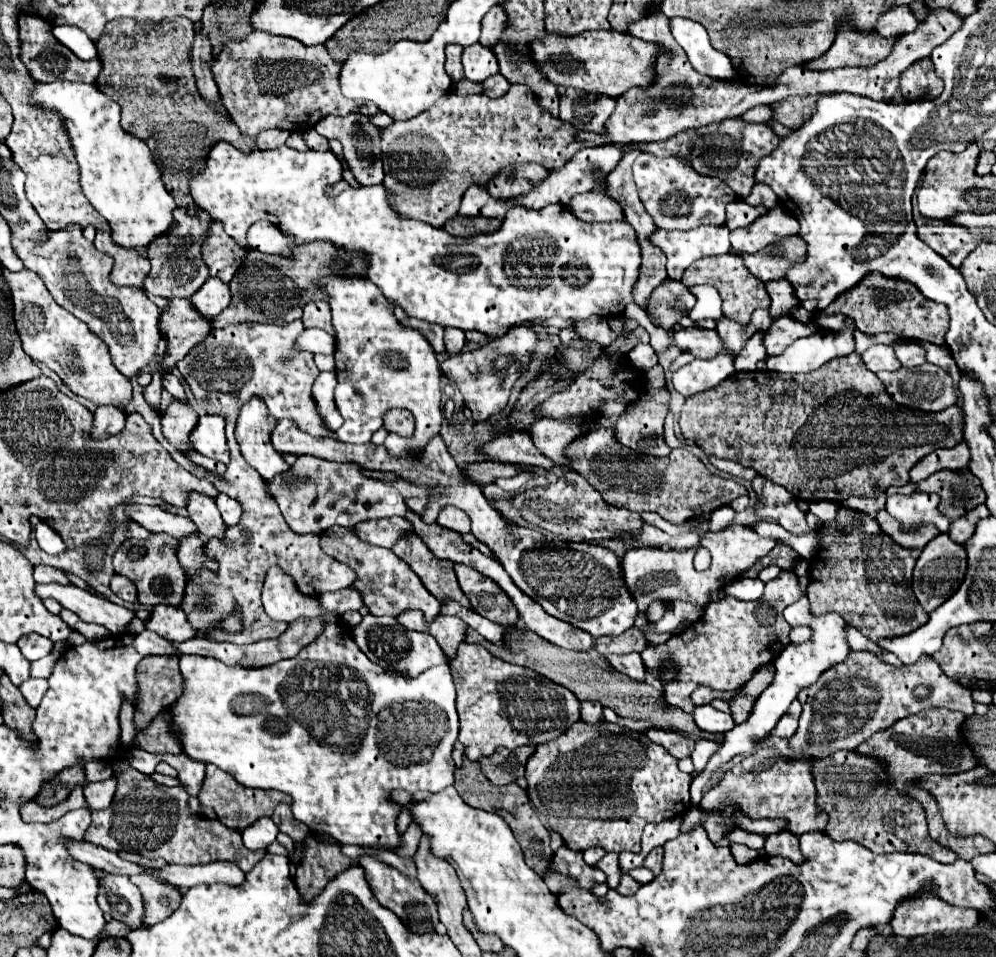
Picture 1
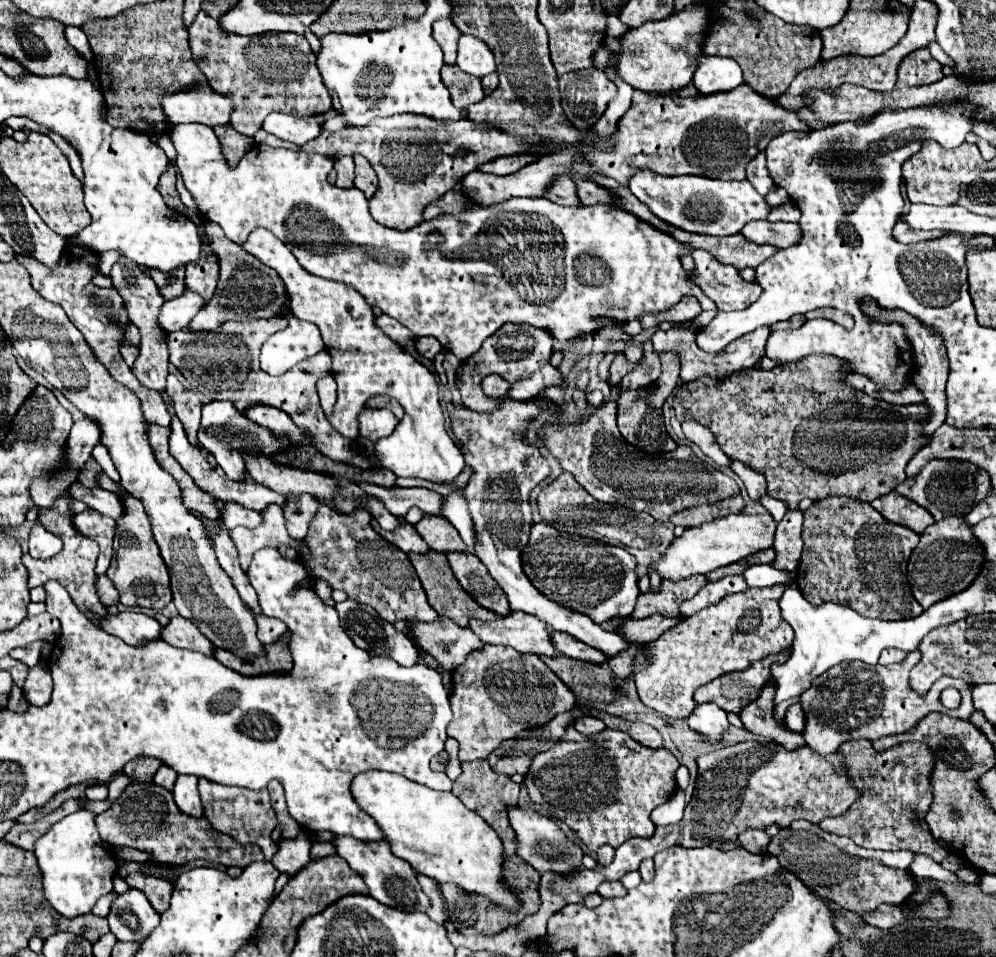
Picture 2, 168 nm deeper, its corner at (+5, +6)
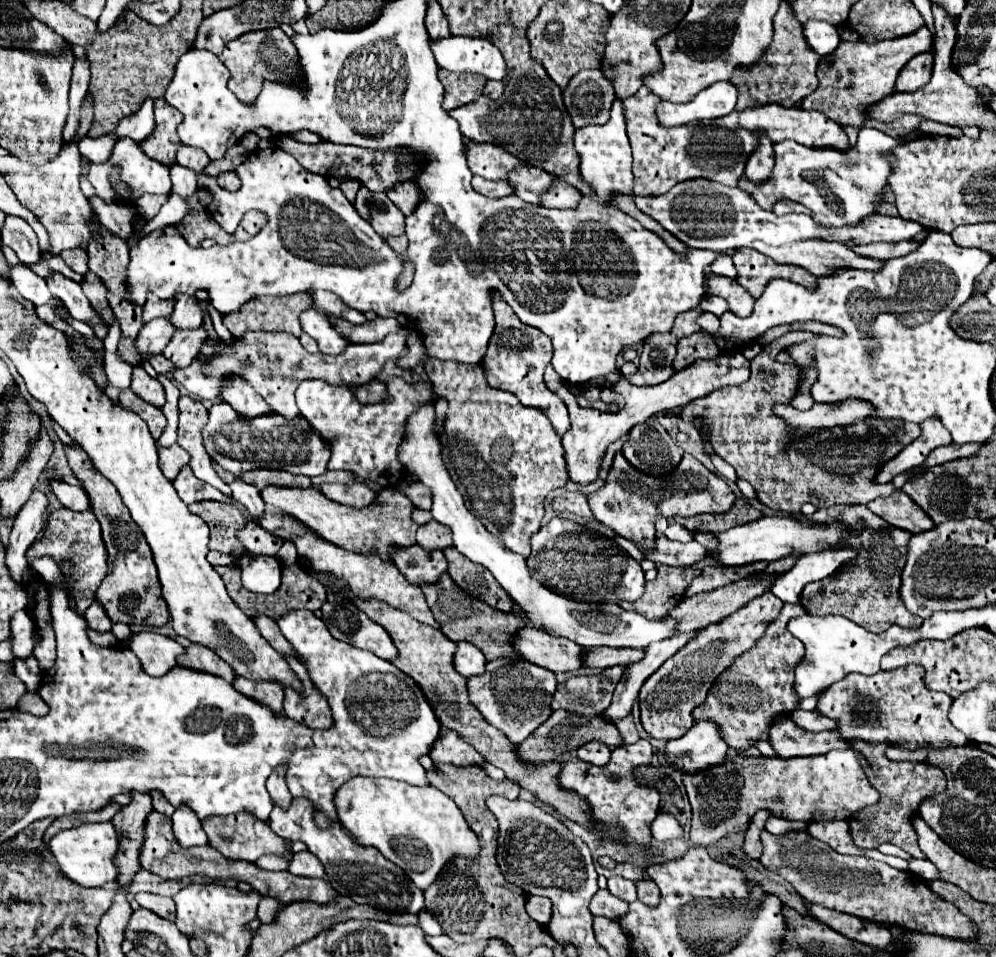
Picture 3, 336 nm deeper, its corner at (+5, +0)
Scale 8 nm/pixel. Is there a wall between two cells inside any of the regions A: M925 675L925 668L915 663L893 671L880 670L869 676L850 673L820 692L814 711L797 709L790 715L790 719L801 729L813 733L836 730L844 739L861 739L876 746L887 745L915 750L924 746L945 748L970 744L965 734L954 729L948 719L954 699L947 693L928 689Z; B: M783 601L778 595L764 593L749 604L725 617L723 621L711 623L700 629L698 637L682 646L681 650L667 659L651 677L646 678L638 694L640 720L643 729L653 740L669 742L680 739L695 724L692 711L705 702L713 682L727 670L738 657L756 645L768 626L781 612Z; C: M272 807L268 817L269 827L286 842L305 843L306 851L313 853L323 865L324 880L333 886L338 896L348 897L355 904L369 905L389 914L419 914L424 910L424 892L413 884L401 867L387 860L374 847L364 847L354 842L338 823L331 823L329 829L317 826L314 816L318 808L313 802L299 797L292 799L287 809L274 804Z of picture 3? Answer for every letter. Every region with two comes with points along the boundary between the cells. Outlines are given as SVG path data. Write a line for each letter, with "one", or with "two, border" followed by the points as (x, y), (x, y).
A: two, border (816, 709), (825, 716), (832, 718), (837, 723), (836, 729)
B: one
C: one

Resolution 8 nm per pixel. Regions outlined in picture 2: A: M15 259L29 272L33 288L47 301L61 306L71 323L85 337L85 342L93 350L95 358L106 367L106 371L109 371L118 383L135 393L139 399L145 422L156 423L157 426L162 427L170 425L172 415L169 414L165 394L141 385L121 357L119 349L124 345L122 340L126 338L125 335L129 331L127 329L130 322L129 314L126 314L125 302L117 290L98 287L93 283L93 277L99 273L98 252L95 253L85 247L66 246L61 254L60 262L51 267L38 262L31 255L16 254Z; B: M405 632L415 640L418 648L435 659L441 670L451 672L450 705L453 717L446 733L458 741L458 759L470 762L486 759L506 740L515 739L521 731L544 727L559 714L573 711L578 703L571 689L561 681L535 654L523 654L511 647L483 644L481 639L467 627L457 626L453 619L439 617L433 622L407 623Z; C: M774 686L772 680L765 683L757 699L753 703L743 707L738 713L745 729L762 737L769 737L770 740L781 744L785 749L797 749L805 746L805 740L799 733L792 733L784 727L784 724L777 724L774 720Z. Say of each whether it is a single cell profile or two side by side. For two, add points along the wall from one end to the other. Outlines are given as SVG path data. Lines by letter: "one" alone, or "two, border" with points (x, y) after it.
A: one
B: two, border (484, 645), (473, 650), (461, 664), (450, 671)
C: one

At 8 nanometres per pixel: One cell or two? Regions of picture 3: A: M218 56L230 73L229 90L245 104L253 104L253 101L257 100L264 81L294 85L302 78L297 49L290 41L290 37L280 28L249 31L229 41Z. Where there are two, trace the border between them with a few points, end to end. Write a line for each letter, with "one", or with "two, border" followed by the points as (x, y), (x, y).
A: one

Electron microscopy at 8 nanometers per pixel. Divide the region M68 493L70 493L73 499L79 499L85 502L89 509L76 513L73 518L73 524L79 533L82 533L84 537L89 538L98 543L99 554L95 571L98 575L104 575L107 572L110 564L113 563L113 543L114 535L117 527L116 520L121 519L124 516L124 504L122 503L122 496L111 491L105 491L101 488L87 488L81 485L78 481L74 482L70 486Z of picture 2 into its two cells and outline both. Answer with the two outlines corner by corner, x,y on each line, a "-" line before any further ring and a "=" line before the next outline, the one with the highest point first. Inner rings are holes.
78,481
70,486
68,493
73,499
85,502
90,509
99,511
102,515
108,516
113,520
121,519
124,516
124,504
122,496
101,488
87,488
=
87,509
76,513
73,524
79,533
98,543
99,554
95,571
98,575
104,575
110,564
113,563
113,543
117,527
116,520
102,515
99,511

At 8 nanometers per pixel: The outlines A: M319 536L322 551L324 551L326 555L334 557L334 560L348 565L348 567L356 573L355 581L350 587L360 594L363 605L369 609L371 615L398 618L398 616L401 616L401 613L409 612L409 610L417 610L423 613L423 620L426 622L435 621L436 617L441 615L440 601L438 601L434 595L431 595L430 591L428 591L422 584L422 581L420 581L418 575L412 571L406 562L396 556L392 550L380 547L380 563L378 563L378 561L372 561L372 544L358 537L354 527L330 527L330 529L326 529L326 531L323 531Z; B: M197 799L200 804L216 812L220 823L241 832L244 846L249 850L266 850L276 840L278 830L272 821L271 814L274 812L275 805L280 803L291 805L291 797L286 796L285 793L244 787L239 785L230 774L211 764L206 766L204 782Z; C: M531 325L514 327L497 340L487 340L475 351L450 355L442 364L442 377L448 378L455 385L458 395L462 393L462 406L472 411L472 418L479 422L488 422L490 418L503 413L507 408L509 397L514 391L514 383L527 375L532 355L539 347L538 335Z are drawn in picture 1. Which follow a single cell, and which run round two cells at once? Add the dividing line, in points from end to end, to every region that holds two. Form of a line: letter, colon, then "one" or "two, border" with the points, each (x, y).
A: one
B: two, border (270, 817), (261, 816), (241, 832)
C: one

